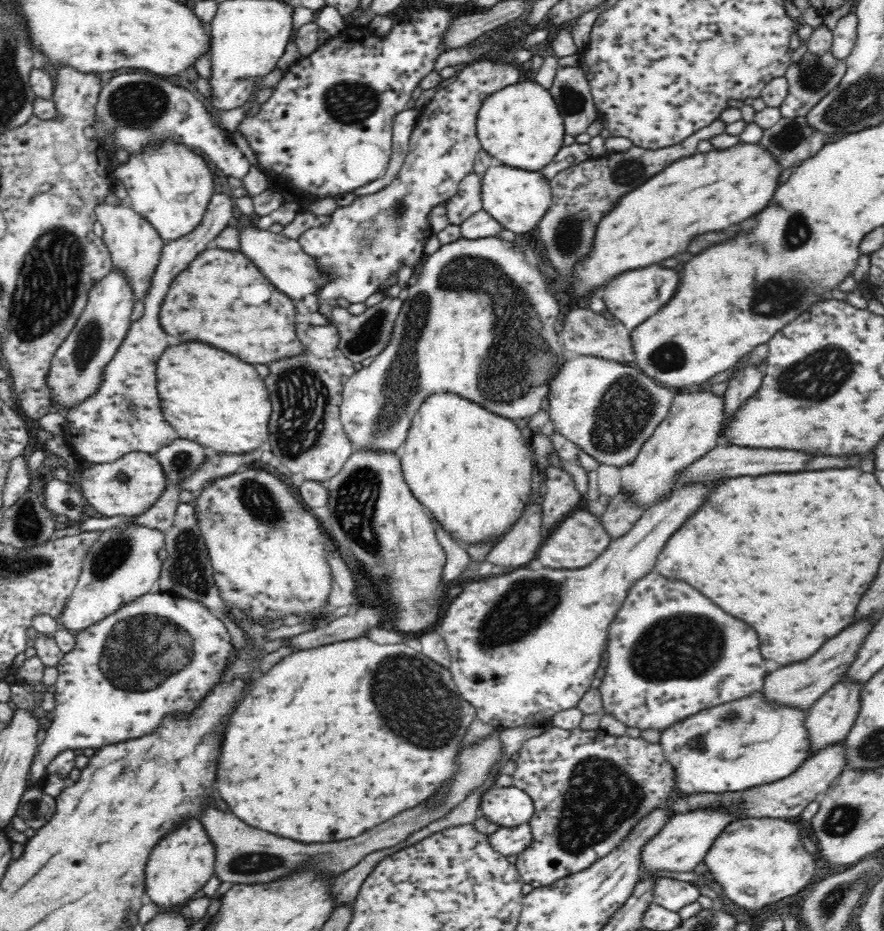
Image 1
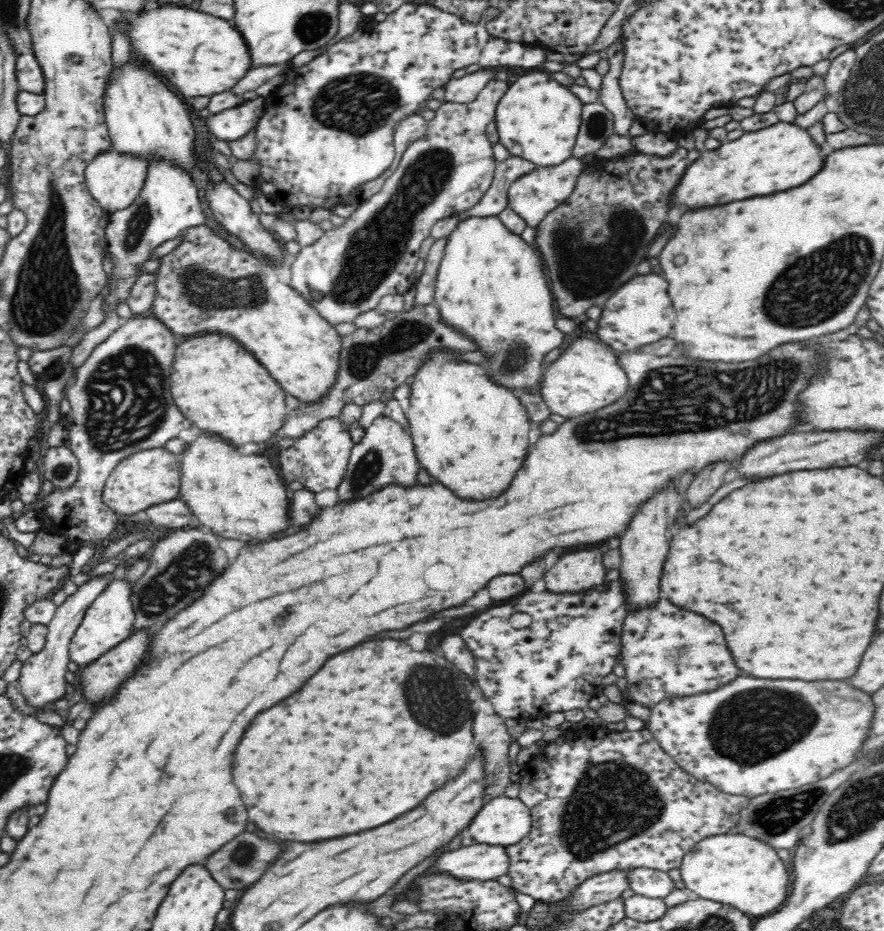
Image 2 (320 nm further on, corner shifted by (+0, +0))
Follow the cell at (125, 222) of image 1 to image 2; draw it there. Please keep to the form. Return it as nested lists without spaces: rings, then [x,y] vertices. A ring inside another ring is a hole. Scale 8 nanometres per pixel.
[[[112,146],[108,151],[98,154],[85,170],[86,184],[92,196],[105,211],[111,213],[122,210],[134,202],[144,184],[149,162],[142,157],[122,154]]]

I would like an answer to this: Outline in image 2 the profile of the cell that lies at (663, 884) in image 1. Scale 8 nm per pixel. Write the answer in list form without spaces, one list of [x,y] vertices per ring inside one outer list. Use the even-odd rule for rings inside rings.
[[[630,868],[628,873],[628,888],[636,894],[648,898],[664,898],[675,889],[674,881],[667,872],[651,868]]]

